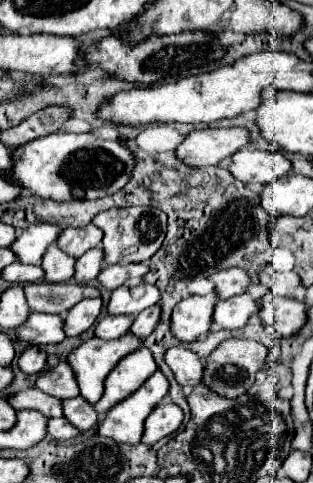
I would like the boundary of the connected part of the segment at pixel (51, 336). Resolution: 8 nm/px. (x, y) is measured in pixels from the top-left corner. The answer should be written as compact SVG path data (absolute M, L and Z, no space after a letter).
M32 312L28 316L28 320L20 328L16 328L16 336L18 336L18 340L28 342L32 346L58 344L66 338L64 336L64 318Z

